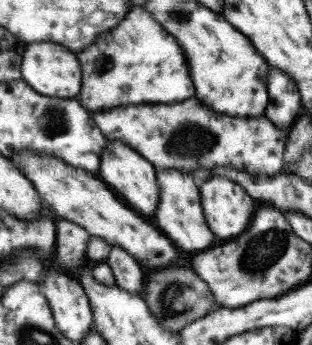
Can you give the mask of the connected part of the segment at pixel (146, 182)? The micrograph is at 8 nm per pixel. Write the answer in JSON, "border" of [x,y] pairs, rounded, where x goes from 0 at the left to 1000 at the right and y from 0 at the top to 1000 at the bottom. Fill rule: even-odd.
{"border":[[[343,406],[321,449],[317,493],[304,507],[353,545],[407,597],[462,632],[487,638],[487,623],[506,594],[506,533],[500,533],[500,490],[446,441],[429,441],[385,406]]]}

